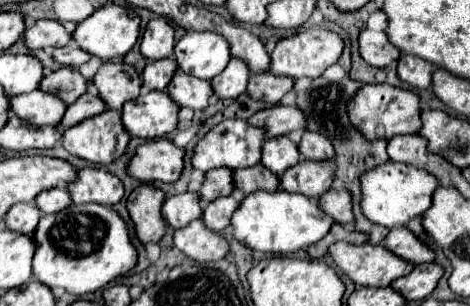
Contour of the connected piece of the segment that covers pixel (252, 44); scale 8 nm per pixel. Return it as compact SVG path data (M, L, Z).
M221 24L221 34L231 42L233 58L241 58L243 62L247 62L251 72L257 72L269 64L269 54L263 42L241 24Z

